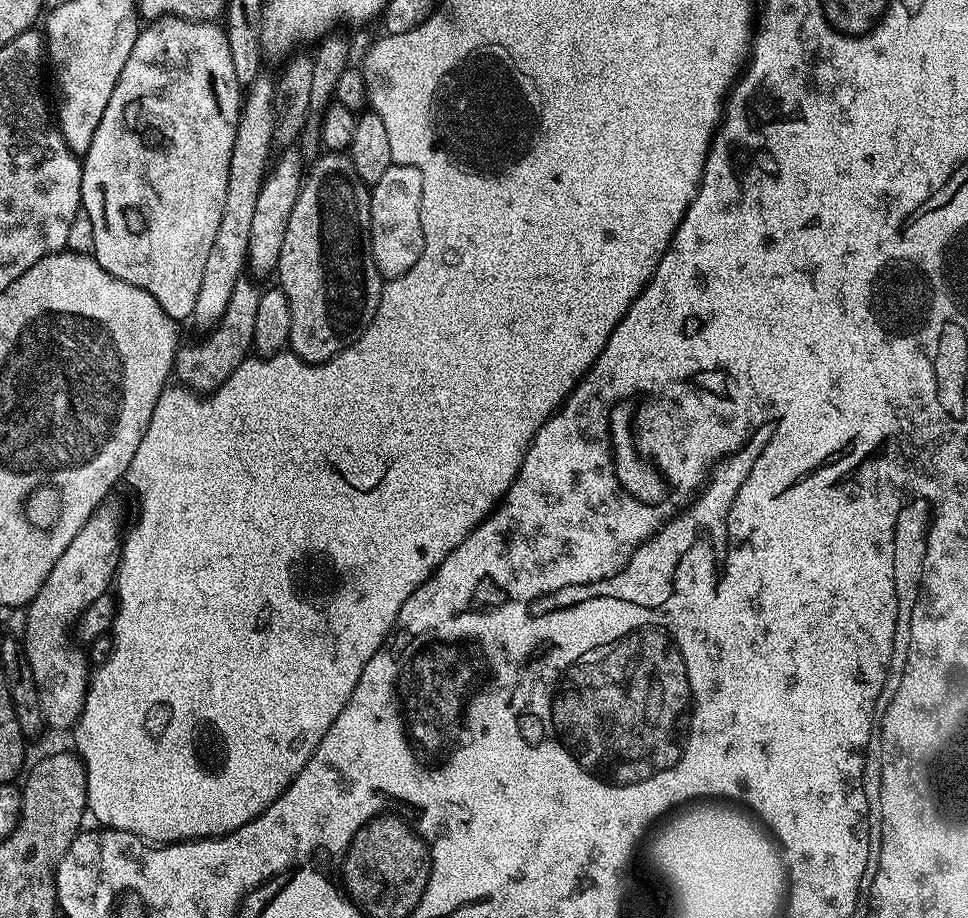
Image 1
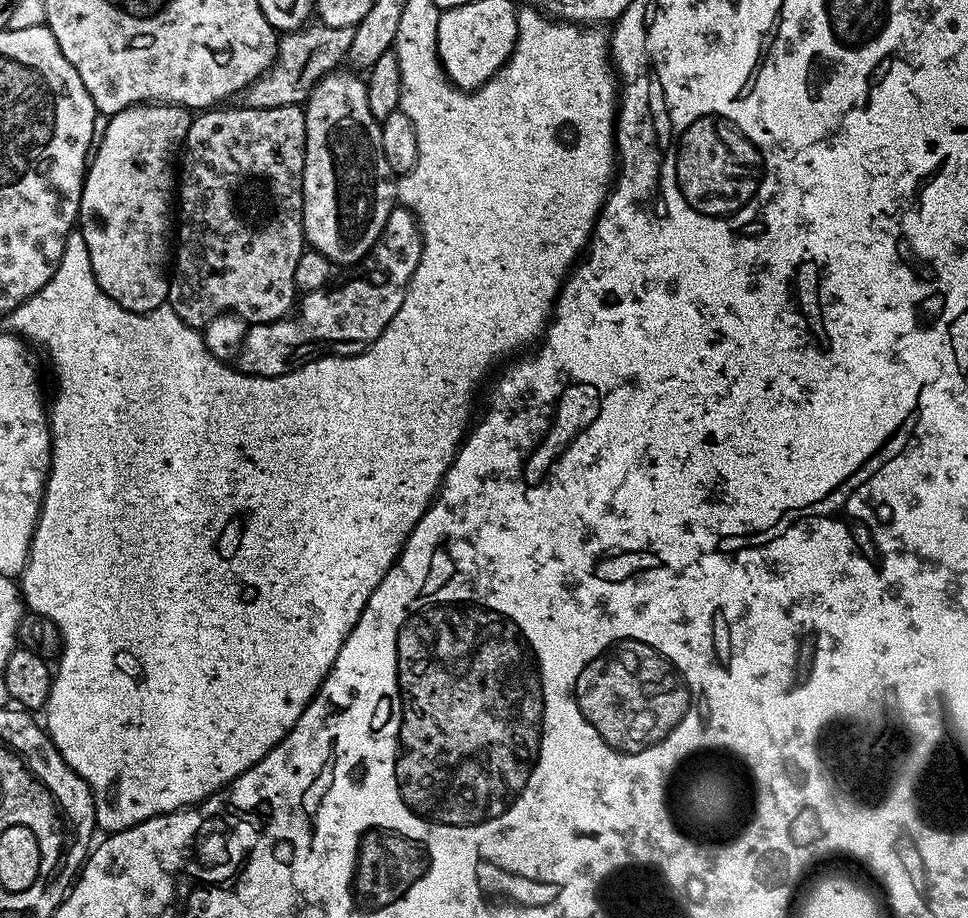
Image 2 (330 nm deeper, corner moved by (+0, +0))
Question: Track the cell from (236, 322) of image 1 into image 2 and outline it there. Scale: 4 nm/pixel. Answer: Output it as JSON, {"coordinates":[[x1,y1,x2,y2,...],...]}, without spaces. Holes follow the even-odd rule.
{"coordinates":[[298,104,273,108,228,107,232,106,217,106,211,110,201,111,193,119,188,137,184,139,182,159,178,164,178,243,174,248,174,263,170,268,166,304,174,310,174,314,178,314,178,318,182,318,184,324,189,324,191,328,197,330,204,330,210,322,224,313,239,316,249,325,274,322,289,315,298,300,294,270,298,267,298,258,302,258,306,250,302,226,302,170,306,150,306,122,303,107]]}

